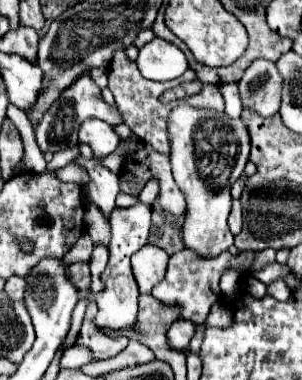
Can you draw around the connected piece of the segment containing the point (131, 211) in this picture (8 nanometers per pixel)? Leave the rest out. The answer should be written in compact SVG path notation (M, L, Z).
M141 201L135 207L119 209L115 207L109 215L111 221L111 245L109 245L109 263L107 269L101 273L103 289L95 293L97 301L97 315L93 319L97 331L137 331L137 297L139 289L135 277L131 273L131 255L147 243L149 227L151 227L151 207L143 205Z

